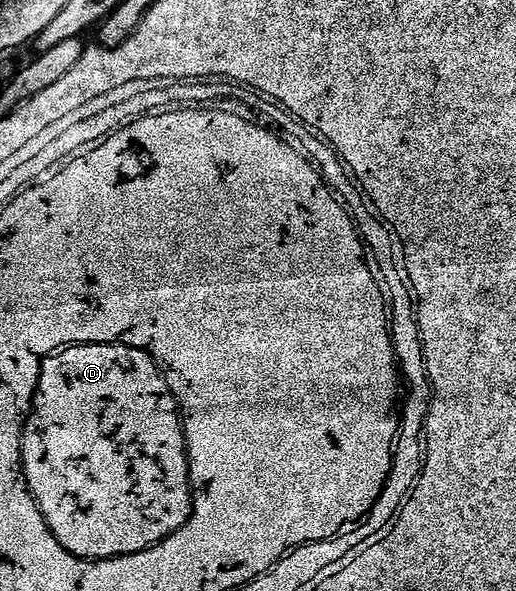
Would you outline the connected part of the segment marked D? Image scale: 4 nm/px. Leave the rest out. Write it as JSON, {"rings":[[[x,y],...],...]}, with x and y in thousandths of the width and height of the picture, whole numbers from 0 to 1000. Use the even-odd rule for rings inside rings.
{"rings":[[[143,582],[114,597],[107,607],[83,611],[78,643],[70,650],[70,667],[62,677],[64,695],[54,699],[47,714],[47,741],[43,746],[43,804],[54,819],[54,834],[70,851],[101,909],[134,934],[165,951],[202,948],[215,951],[236,941],[264,941],[297,927],[316,914],[337,905],[353,890],[360,890],[372,875],[372,822],[364,816],[364,766],[357,756],[357,719],[353,697],[341,675],[333,672],[322,640],[310,635],[310,623],[283,596],[254,589],[242,582]],[[105,778],[155,778],[155,812],[140,819],[140,829],[120,826],[116,819],[116,788]],[[233,812],[248,812],[248,826],[233,826]],[[171,826],[186,826],[186,846],[163,846],[171,839]]]}

